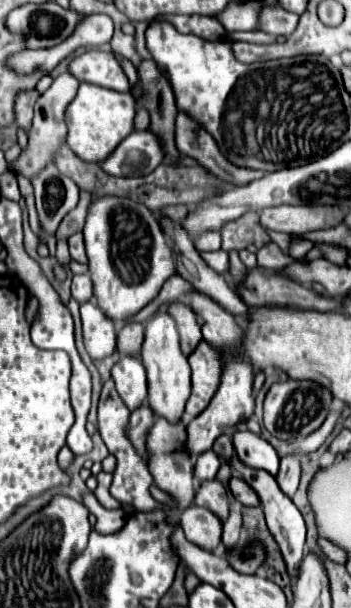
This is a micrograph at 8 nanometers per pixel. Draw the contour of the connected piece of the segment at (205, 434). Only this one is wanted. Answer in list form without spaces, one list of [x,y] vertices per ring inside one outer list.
[[[199,291],[187,295],[187,301],[193,307],[193,311],[197,315],[201,315],[205,321],[203,323],[203,339],[207,343],[211,343],[221,353],[221,361],[223,361],[221,383],[219,383],[217,393],[213,395],[207,409],[187,425],[187,435],[189,435],[187,437],[187,449],[191,455],[199,455],[199,453],[211,449],[213,441],[219,435],[235,435],[253,417],[253,411],[255,411],[253,367],[251,367],[249,359],[245,359],[245,355],[243,355],[245,329],[237,323],[237,319],[231,313],[223,311],[215,301],[211,301],[207,295],[203,295]]]

